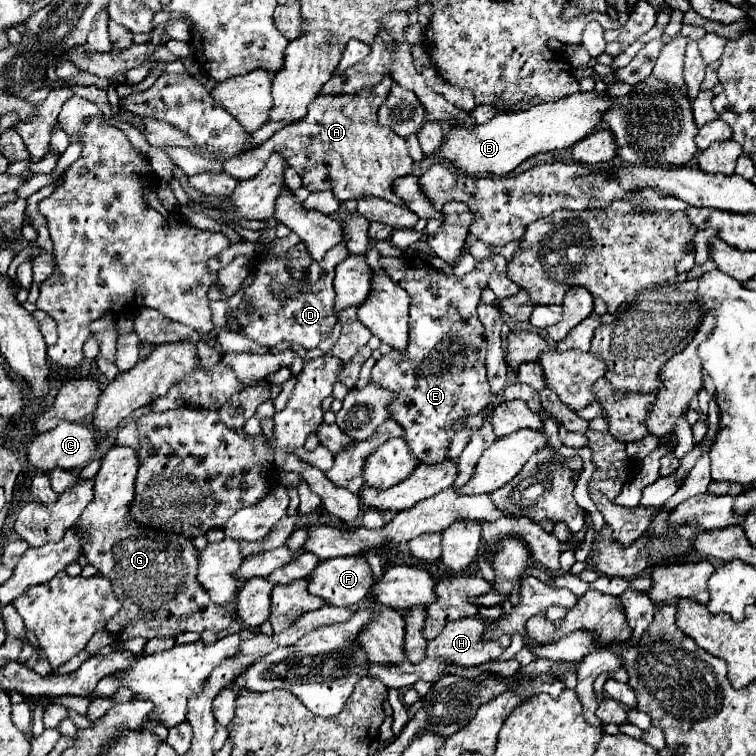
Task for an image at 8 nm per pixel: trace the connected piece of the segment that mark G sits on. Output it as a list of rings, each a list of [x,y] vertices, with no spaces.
[[[112,448],[104,458],[102,466],[96,474],[94,482],[94,498],[82,512],[82,516],[76,522],[82,552],[88,558],[88,562],[98,568],[102,576],[106,576],[112,582],[114,596],[122,602],[122,608],[118,614],[114,614],[106,630],[116,640],[130,640],[136,636],[142,636],[146,640],[156,636],[178,636],[182,632],[194,630],[194,632],[220,632],[227,629],[235,618],[235,614],[224,607],[214,604],[204,586],[198,582],[198,550],[194,548],[192,540],[188,536],[182,536],[178,532],[164,532],[156,528],[148,528],[142,524],[134,524],[130,516],[130,506],[134,500],[134,482],[138,474],[140,460],[132,448]]]

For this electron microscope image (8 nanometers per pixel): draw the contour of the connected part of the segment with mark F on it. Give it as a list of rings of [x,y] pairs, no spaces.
[[[364,556],[330,558],[318,564],[310,576],[310,594],[324,598],[332,606],[358,604],[374,584],[372,568]]]

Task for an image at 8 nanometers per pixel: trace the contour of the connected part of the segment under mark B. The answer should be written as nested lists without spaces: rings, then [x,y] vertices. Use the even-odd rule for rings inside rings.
[[[576,92],[572,96],[564,96],[556,102],[544,102],[532,106],[522,112],[500,112],[490,122],[482,126],[474,126],[472,130],[452,128],[446,136],[446,144],[442,146],[442,156],[448,158],[456,168],[468,174],[508,174],[526,158],[548,152],[562,150],[578,140],[586,138],[602,120],[604,108],[610,108],[608,96],[594,96],[592,92]]]

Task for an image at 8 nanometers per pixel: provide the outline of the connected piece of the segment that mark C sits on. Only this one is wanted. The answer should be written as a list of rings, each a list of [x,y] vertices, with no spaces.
[[[62,420],[56,428],[34,436],[28,446],[28,462],[40,472],[48,472],[54,466],[66,470],[84,468],[92,460],[94,448],[94,428]]]

